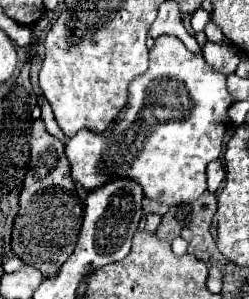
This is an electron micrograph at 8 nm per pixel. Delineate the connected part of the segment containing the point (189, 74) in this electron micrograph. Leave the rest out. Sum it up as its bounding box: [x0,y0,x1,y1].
[67,36,231,204]

